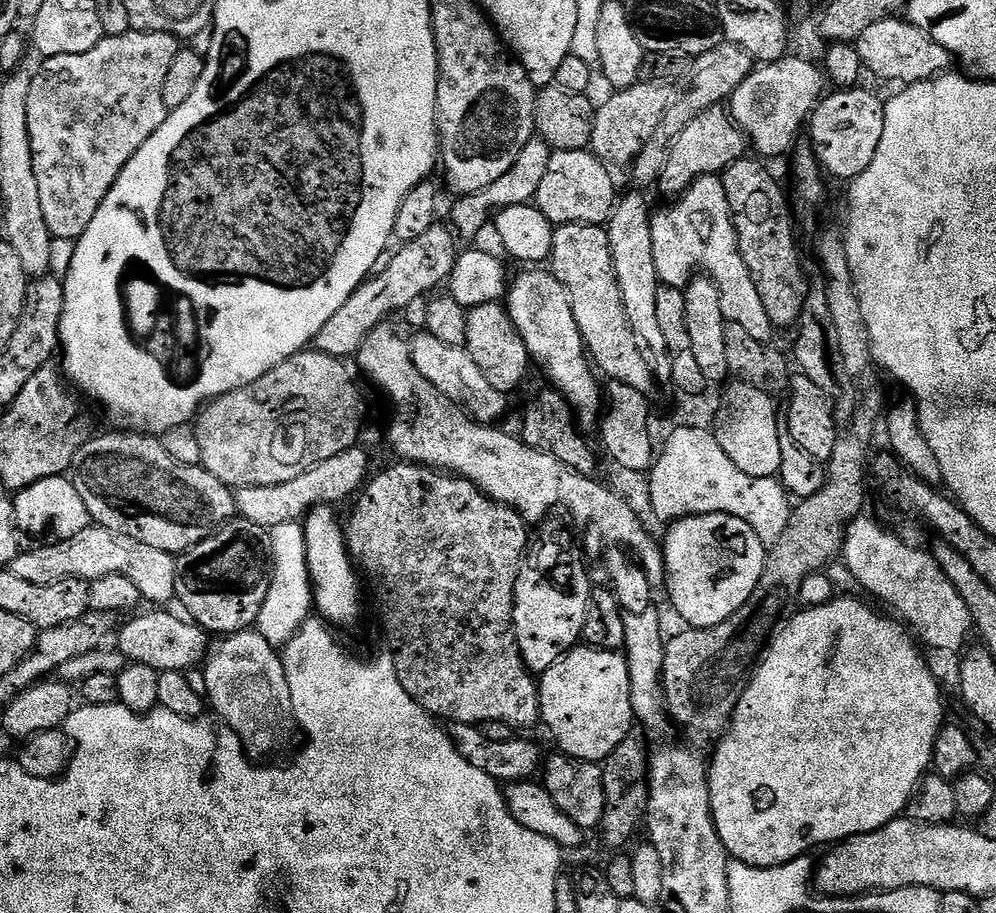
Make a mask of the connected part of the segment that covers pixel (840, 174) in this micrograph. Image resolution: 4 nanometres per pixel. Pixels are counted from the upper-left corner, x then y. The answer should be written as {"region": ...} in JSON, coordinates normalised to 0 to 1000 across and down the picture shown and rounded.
{"region":[[[866,96],[840,97],[837,103],[828,104],[811,130],[811,151],[824,184],[832,194],[845,195],[847,199],[857,197],[873,182],[889,141],[887,108]]]}

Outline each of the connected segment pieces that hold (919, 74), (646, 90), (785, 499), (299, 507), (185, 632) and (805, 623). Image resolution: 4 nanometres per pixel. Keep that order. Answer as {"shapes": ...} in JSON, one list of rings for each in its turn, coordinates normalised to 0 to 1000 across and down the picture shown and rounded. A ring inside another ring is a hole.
{"shapes":[[[[897,20],[878,24],[858,44],[861,59],[865,64],[868,76],[877,79],[884,88],[905,88],[905,93],[924,92],[928,88],[936,88],[955,76],[958,61],[946,51],[934,37],[930,37],[922,28],[912,25],[908,20]]],[[[640,90],[631,96],[615,100],[614,106],[598,118],[592,159],[594,170],[611,182],[634,181],[640,169],[649,160],[649,156],[657,151],[657,142],[661,142],[661,134],[665,134],[665,125],[669,125],[673,116],[677,101],[676,97],[671,97],[669,92]]],[[[676,468],[673,473],[650,522],[657,561],[664,572],[678,572],[710,561],[728,561],[737,567],[745,567],[768,598],[785,589],[793,560],[793,544],[779,521],[753,524],[753,519],[745,519],[745,515],[733,506],[729,493],[721,488],[718,472]]],[[[358,488],[327,506],[319,506],[311,515],[299,519],[292,528],[283,528],[279,532],[251,532],[236,536],[237,559],[244,568],[255,572],[255,576],[272,579],[283,576],[283,572],[301,572],[308,566],[311,558],[317,553],[337,554],[340,548],[348,543],[356,544],[366,533],[370,525],[369,499]]],[[[149,668],[137,675],[120,692],[118,713],[126,724],[151,729],[157,736],[177,735],[186,737],[206,722],[211,710],[211,697],[200,683],[184,674],[176,675],[169,668]]],[[[844,652],[842,655],[836,655],[833,659],[829,659],[820,666],[808,666],[800,669],[799,674],[787,685],[784,692],[775,700],[775,706],[771,709],[771,713],[767,715],[767,721],[763,728],[760,729],[759,736],[755,739],[751,747],[751,754],[745,760],[745,765],[739,774],[739,781],[735,783],[735,791],[731,794],[730,802],[727,803],[725,809],[718,816],[715,832],[713,828],[713,840],[711,843],[711,860],[713,861],[713,874],[715,875],[715,895],[719,901],[721,913],[725,918],[725,927],[729,927],[732,939],[736,943],[752,946],[758,951],[776,951],[777,949],[785,949],[802,943],[802,938],[810,935],[814,929],[826,930],[828,927],[838,927],[846,921],[852,920],[854,916],[861,913],[869,913],[877,911],[892,903],[894,899],[901,897],[911,886],[912,877],[916,875],[916,871],[920,869],[920,863],[924,855],[928,853],[933,844],[934,838],[937,836],[937,819],[939,817],[940,806],[943,804],[948,788],[948,762],[944,759],[944,749],[940,746],[938,737],[932,733],[932,727],[928,724],[925,706],[918,700],[917,693],[903,678],[895,679],[892,675],[887,675],[884,670],[879,670],[871,662],[866,662],[865,656],[856,655],[854,652]]]]}

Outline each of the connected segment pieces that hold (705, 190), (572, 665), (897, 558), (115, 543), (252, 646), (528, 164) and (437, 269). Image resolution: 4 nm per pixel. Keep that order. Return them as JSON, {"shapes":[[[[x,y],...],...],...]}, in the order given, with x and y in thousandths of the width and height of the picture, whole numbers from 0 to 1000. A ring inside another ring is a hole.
{"shapes":[[[[722,192],[701,195],[676,223],[679,225],[675,229],[667,228],[664,232],[660,231],[655,238],[657,291],[661,296],[664,311],[687,315],[693,306],[693,300],[702,296],[706,301],[712,302],[721,313],[728,352],[747,358],[760,375],[775,377],[777,360],[773,347],[769,344],[769,335],[765,335],[765,326],[761,323],[761,318],[753,304],[753,296],[749,291],[749,287],[745,287],[745,278],[741,274],[741,261],[733,234],[733,221],[729,221],[726,196]]],[[[579,708],[541,742],[542,786],[567,828],[604,835],[637,797],[631,725],[622,714]]],[[[870,565],[858,567],[848,578],[845,614],[859,631],[864,645],[900,667],[900,673],[918,689],[929,709],[962,713],[978,690],[974,668],[962,646],[931,601],[924,602],[908,594]]],[[[90,576],[82,581],[73,591],[60,595],[52,594],[49,600],[36,600],[33,605],[21,604],[19,609],[12,612],[10,625],[14,633],[22,633],[22,637],[34,637],[35,640],[53,640],[59,635],[86,635],[93,636],[106,633],[107,630],[124,630],[135,637],[135,642],[141,647],[142,654],[148,656],[153,664],[165,664],[177,652],[177,609],[172,605],[155,602],[155,598],[147,598],[147,594],[139,594],[127,585],[118,585],[114,581],[106,581],[99,576]]],[[[256,690],[236,692],[234,697],[218,700],[212,706],[211,714],[212,717],[203,727],[203,734],[207,738],[208,770],[212,778],[214,775],[221,783],[218,785],[233,797],[235,804],[239,804],[245,823],[254,834],[268,834],[268,828],[283,823],[292,813],[293,805],[298,805],[299,802],[297,783],[291,769],[291,751],[287,747],[287,734],[282,715]]],[[[536,151],[532,156],[528,156],[528,160],[524,160],[520,173],[516,173],[516,182],[512,182],[512,186],[508,191],[504,191],[504,195],[500,195],[500,199],[492,199],[484,208],[463,214],[459,218],[462,220],[454,228],[454,241],[452,240],[457,257],[463,264],[474,263],[489,245],[491,249],[492,238],[495,234],[512,226],[535,222],[540,212],[540,204],[544,204],[544,194],[548,191],[548,182],[552,182],[554,169],[555,163],[551,162],[549,156]]],[[[439,243],[432,248],[432,252],[428,252],[428,256],[424,256],[424,261],[416,261],[416,265],[405,268],[401,273],[403,276],[390,290],[387,288],[377,301],[360,311],[355,322],[351,322],[351,326],[347,326],[344,335],[332,346],[331,353],[319,361],[315,373],[316,384],[342,392],[356,391],[363,375],[367,375],[370,366],[389,352],[386,349],[393,342],[412,336],[421,324],[429,325],[437,321],[441,317],[438,314],[441,311],[443,314],[450,307],[460,281],[458,267],[460,263],[455,251],[449,244]]]]}

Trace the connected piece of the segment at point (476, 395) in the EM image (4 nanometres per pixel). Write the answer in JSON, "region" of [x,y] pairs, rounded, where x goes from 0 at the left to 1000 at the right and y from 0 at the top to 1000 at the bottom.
{"region":[[[425,361],[419,364],[418,369],[413,369],[412,380],[416,401],[420,401],[424,414],[432,417],[448,436],[452,436],[454,442],[466,448],[475,460],[486,467],[497,465],[497,460],[510,447],[509,440],[506,439],[509,438],[507,430],[492,423],[488,410],[480,405],[480,400],[477,399],[476,392],[472,392],[469,381],[448,379],[448,375],[436,370],[436,366]]]}

